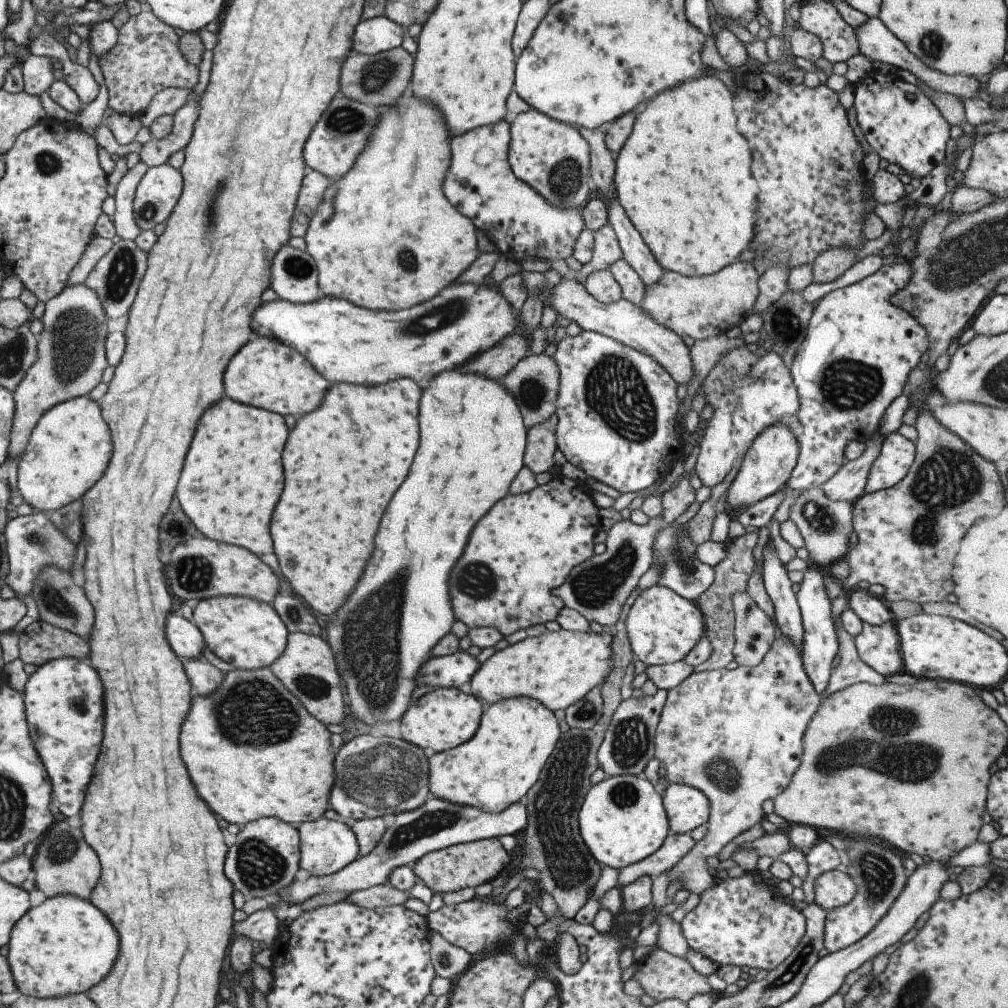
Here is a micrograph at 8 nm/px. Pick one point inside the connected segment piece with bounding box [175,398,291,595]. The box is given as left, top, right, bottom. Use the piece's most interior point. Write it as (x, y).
(231, 478)

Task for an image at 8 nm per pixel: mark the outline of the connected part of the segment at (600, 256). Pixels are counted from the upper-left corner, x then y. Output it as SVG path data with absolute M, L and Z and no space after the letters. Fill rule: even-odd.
M605 224L592 232L593 248L591 260L586 265L581 265L581 269L575 271L574 281L580 285L583 284L583 280L598 270L608 270L611 264L615 264L617 260L622 259L622 252L619 248L615 233L609 224Z

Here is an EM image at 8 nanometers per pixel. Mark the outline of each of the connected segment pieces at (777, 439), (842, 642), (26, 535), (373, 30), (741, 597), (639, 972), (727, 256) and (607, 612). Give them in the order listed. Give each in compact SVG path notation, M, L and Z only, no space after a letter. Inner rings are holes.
M782 421L767 426L767 429L759 432L751 440L751 446L743 454L731 486L727 488L727 492L723 495L723 499L729 504L728 506L735 508L735 510L747 508L747 506L771 496L779 488L783 488L790 477L790 472L795 466L798 455L799 446L796 435L797 433L790 431Z
M833 622L835 634L837 634L837 644L839 644L837 655L839 662L831 670L831 676L827 683L827 688L822 692L821 697L829 696L834 692L843 690L851 685L858 684L883 684L884 676L871 670L856 653L853 637L849 636L842 625Z
M39 511L29 515L15 515L7 519L3 534L6 540L6 554L8 560L7 586L15 592L15 598L25 598L31 594L33 578L43 570L45 566L55 566L61 570L69 571L73 558L75 558L75 544L57 530Z
M384 15L365 19L355 26L351 48L363 56L379 54L398 47L402 41L402 27Z
M745 591L732 594L731 602L734 611L733 661L744 667L757 666L775 640L776 626L771 613L755 606Z
M658 948L651 955L633 963L637 966L631 979L638 980L645 994L653 997L656 1002L663 1002L664 999L670 998L687 1002L690 998L701 996L701 994L709 991L703 975L694 971L684 958L679 958L679 956L665 952L663 949Z
M700 74L691 82L684 82L669 90L657 93L636 110L631 132L627 135L623 146L614 156L614 172L612 183L617 200L623 207L629 222L635 227L643 242L648 246L657 264L665 271L677 272L683 276L705 276L721 270L727 264L737 261L743 248L749 246L753 238L753 212L757 200L757 184L751 178L751 154L745 138L737 132L735 116L733 116L732 93L723 85L716 75Z
M661 514L649 518L643 525L633 524L629 519L612 524L605 532L605 551L592 554L591 558L579 563L579 566L573 566L563 584L559 586L557 596L563 600L564 606L579 612L587 622L597 622L600 626L615 624L623 602L637 586L641 574L651 566L653 536L663 524Z

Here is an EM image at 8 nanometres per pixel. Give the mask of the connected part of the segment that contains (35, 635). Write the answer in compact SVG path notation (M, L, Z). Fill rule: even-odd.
M37 619L27 625L17 636L18 658L23 664L41 666L56 658L87 658L87 641L76 634L49 626Z

